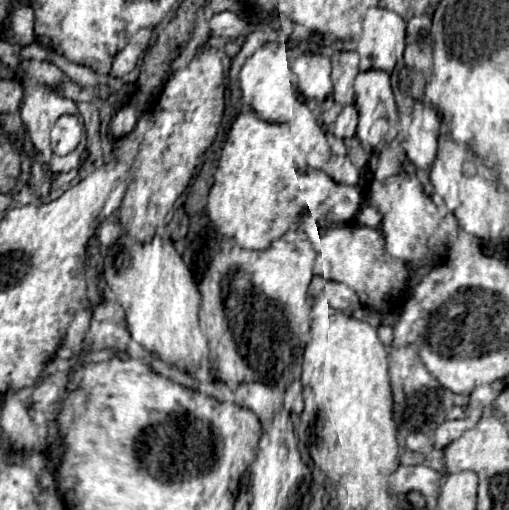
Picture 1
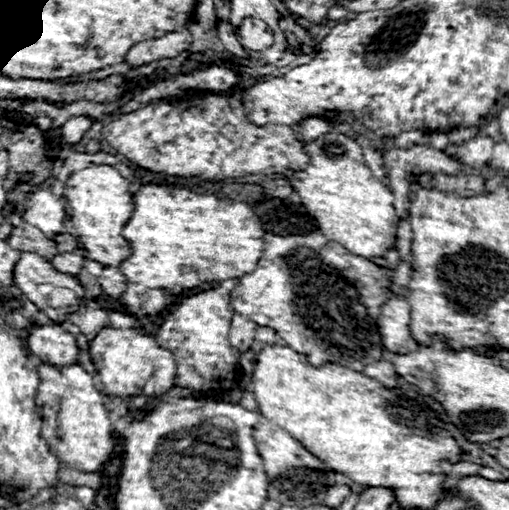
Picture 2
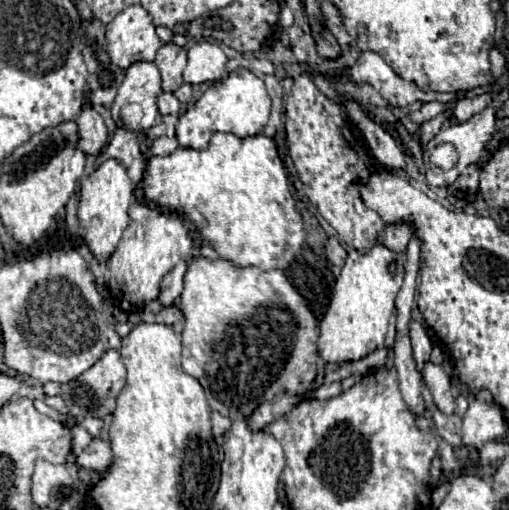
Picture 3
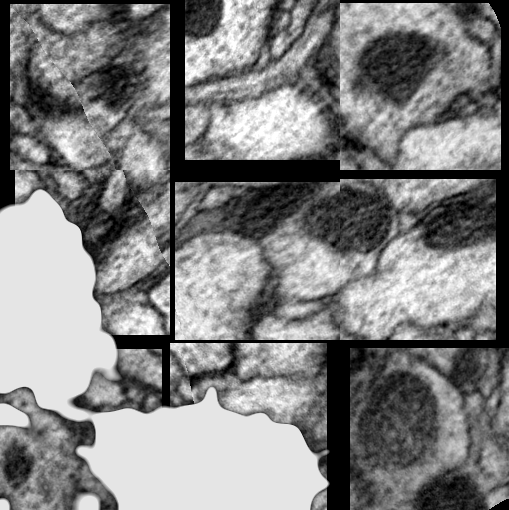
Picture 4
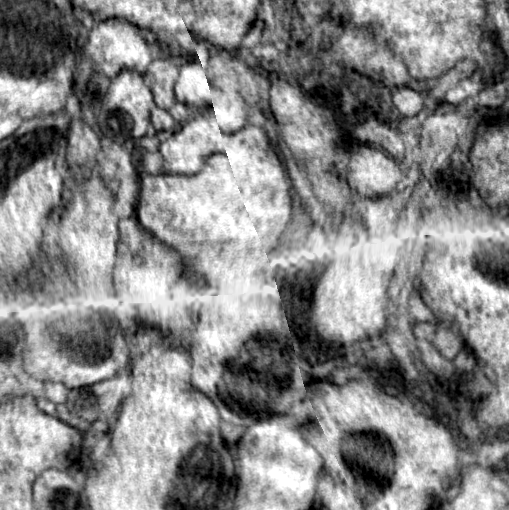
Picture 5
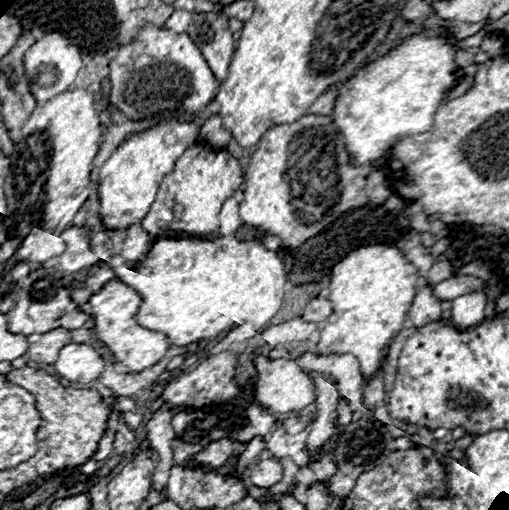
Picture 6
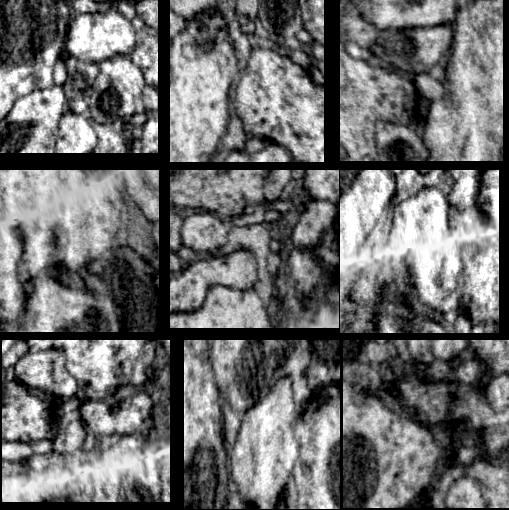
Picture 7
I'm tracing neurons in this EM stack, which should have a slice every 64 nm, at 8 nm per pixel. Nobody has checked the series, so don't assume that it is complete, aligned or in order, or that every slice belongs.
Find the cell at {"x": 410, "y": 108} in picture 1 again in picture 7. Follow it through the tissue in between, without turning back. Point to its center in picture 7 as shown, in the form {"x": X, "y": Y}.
{"x": 78, "y": 139}

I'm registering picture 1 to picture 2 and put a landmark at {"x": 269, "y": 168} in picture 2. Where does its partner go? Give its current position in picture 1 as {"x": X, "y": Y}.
{"x": 164, "y": 208}

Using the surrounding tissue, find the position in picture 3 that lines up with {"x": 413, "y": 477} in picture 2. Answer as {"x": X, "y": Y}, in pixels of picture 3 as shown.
{"x": 140, "y": 489}

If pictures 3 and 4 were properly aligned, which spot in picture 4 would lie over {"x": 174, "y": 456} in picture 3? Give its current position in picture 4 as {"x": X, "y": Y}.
{"x": 455, "y": 250}

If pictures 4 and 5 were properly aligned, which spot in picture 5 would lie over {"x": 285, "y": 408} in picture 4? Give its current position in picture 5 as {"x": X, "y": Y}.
{"x": 86, "y": 246}

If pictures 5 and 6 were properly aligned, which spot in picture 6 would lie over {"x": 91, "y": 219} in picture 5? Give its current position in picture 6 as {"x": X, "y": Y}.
{"x": 121, "y": 204}

